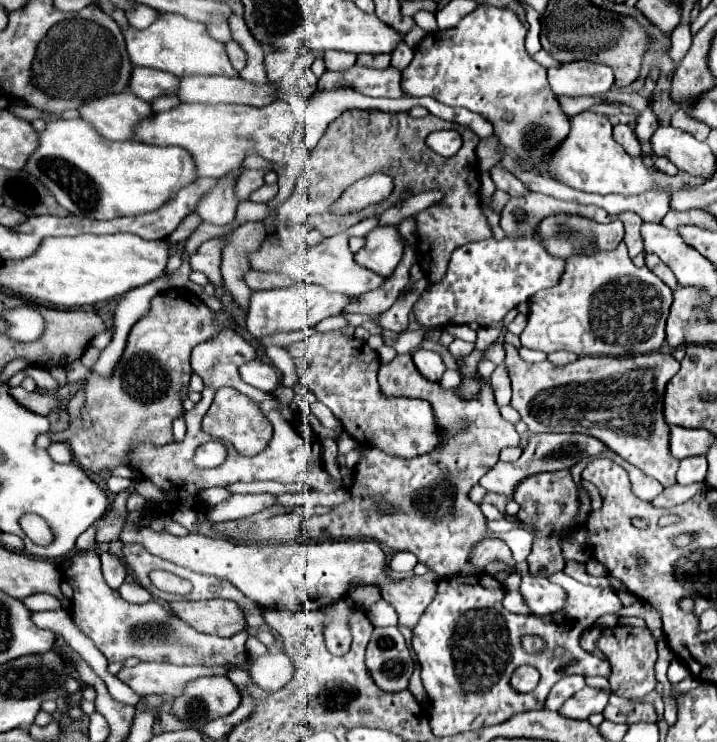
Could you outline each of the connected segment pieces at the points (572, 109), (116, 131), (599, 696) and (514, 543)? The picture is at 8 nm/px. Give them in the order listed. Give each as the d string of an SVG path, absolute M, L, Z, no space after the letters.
M556 96L556 100L560 102L560 106L562 106L562 112L566 114L566 116L572 116L572 114L578 114L578 112L582 112L582 110L588 110L588 108L592 108L592 106L603 105L606 104L602 99L598 97L591 96Z
M118 92L92 98L78 106L78 112L82 120L92 122L100 136L108 140L130 140L134 124L152 114L152 108L130 92Z
M584 686L580 692L576 692L572 698L568 698L560 706L558 712L572 720L588 720L592 714L598 714L604 710L608 696L610 696L610 692L606 692L606 690L596 690L596 688Z
M491 530L487 531L489 538L498 537L500 540L504 540L510 550L512 550L512 556L516 562L524 562L526 556L530 554L530 544L532 544L532 536L526 532L526 530L510 530L510 532L497 533Z

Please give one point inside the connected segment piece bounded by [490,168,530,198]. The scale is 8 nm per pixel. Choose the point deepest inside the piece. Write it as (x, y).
(504, 180)

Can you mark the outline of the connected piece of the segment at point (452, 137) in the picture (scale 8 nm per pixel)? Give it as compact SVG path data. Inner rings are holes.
M440 130L436 134L430 134L426 138L426 144L435 153L448 158L458 152L458 148L462 146L462 138L456 130Z

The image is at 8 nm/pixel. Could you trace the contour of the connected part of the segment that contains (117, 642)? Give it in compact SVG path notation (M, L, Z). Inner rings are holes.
M94 550L78 552L70 558L70 562L62 568L66 582L74 588L72 598L72 618L76 626L96 644L96 648L108 658L108 662L124 662L128 658L138 658L142 662L168 662L176 666L190 666L190 664L204 664L204 666L244 666L248 662L248 652L244 648L244 642L248 638L248 632L242 630L230 638L210 636L192 630L186 622L180 618L168 614L162 604L148 602L148 604L130 604L126 602L118 590L110 590L102 578L100 572L100 556Z

